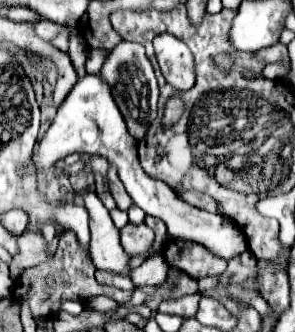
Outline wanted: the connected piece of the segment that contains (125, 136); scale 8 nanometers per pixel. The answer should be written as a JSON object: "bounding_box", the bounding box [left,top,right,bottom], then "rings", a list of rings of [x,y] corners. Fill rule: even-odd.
{"bounding_box":[32,75,246,261],"rings":[[[86,75],[82,77],[64,103],[58,107],[58,113],[50,125],[50,129],[44,133],[44,137],[38,141],[34,155],[32,155],[32,167],[36,173],[42,173],[50,169],[58,159],[64,159],[70,153],[88,153],[88,155],[102,155],[110,163],[118,167],[118,175],[132,197],[132,201],[148,215],[158,217],[166,223],[168,235],[184,241],[198,243],[206,247],[212,255],[230,261],[234,257],[240,257],[246,249],[246,237],[242,229],[226,215],[216,215],[208,213],[202,209],[196,209],[188,203],[184,203],[166,183],[152,179],[146,175],[138,163],[138,153],[136,153],[136,139],[126,131],[126,123],[110,95],[108,83],[100,75]]]}

